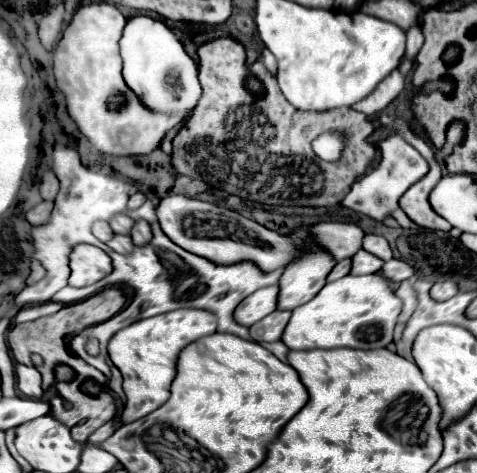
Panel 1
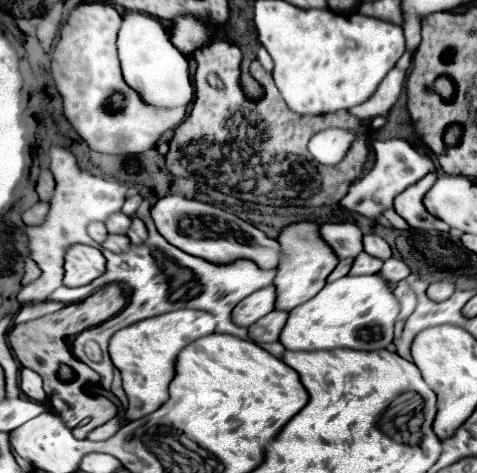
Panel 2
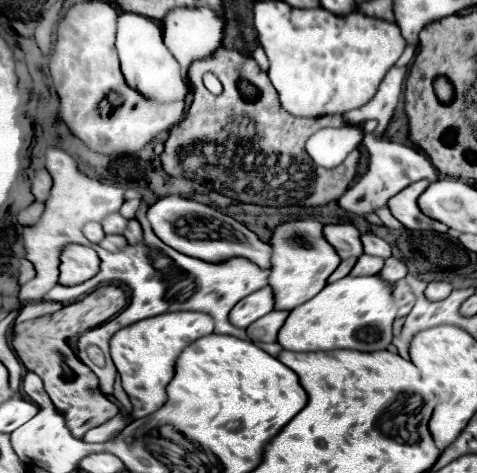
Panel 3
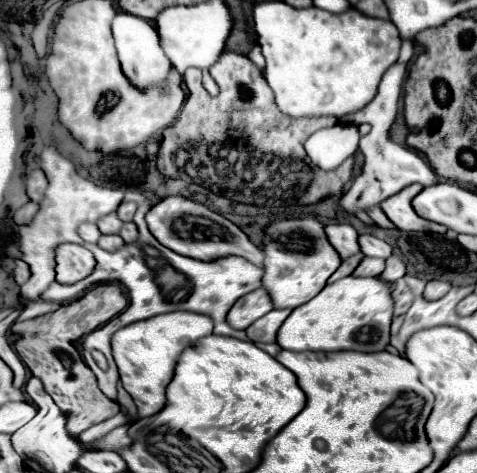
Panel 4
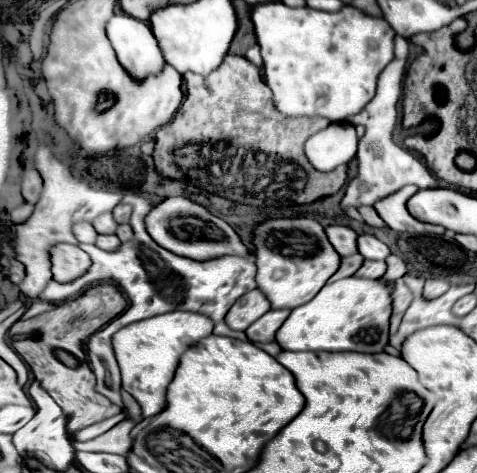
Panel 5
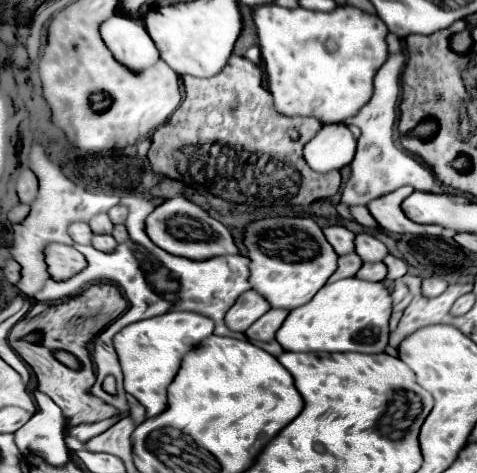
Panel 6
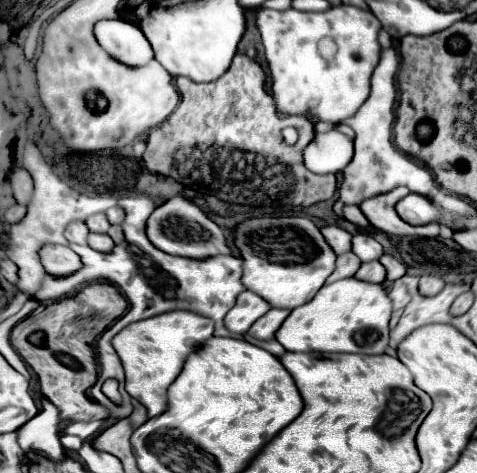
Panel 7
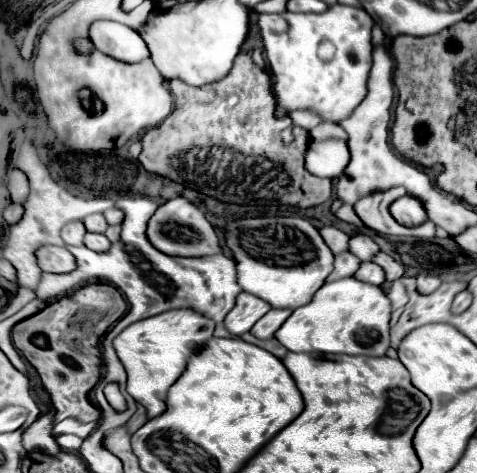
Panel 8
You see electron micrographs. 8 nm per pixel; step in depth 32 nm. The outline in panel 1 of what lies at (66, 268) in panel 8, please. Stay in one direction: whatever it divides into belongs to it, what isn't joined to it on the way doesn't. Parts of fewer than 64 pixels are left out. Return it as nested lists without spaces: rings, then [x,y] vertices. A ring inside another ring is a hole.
[[[78,244],[70,256],[70,286],[82,288],[96,284],[112,272],[112,258],[98,246]]]

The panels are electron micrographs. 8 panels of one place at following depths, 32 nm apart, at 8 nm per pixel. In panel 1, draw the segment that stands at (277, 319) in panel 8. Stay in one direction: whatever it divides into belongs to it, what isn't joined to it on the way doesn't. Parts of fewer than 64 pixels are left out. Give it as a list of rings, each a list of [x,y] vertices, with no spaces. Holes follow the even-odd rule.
[[[276,310],[270,316],[266,316],[264,320],[256,322],[254,326],[250,326],[252,340],[256,340],[256,342],[276,342],[276,340],[280,340],[290,316],[292,316],[292,312]]]

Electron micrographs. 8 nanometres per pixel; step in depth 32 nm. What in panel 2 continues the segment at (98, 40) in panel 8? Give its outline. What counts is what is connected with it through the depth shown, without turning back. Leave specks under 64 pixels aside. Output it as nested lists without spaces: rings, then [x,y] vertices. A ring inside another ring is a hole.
[[[128,12],[124,14],[124,24],[120,26],[118,52],[124,70],[126,84],[138,92],[138,96],[156,108],[190,108],[196,100],[196,84],[192,62],[170,42],[170,32],[160,24],[160,20]]]

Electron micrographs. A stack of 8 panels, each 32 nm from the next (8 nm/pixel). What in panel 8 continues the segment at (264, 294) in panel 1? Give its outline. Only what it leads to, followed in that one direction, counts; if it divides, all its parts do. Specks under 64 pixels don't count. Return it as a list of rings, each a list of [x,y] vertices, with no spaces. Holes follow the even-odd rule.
[[[242,292],[236,300],[236,306],[228,312],[224,324],[230,334],[240,336],[240,334],[246,334],[256,324],[256,320],[260,320],[268,310],[270,310],[268,302],[264,302],[254,294]]]

